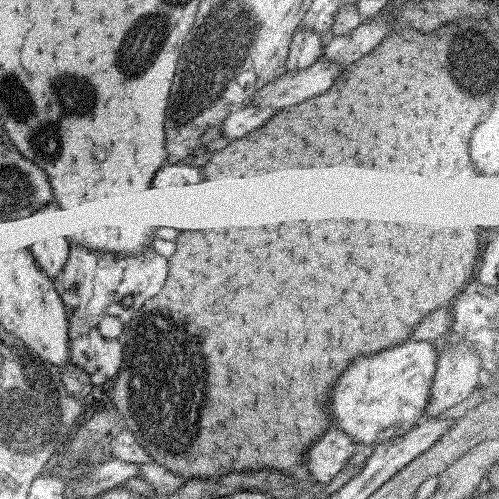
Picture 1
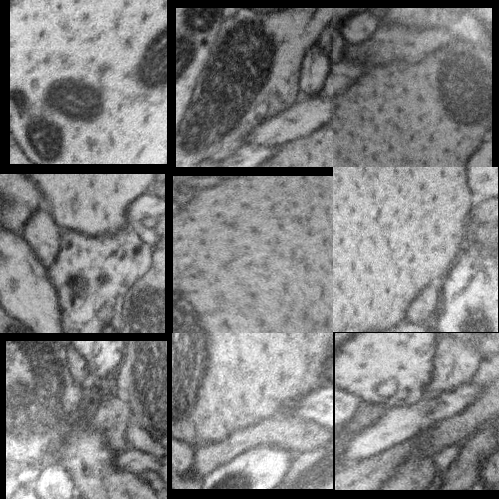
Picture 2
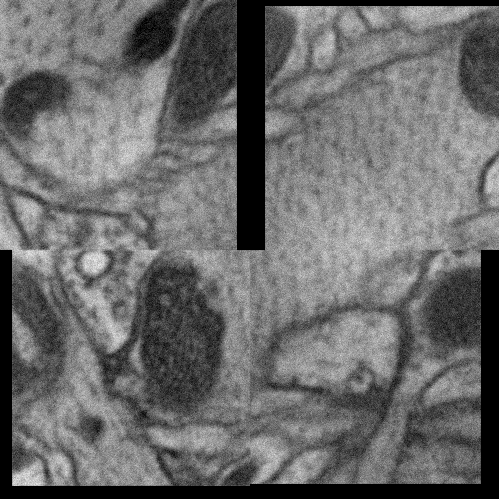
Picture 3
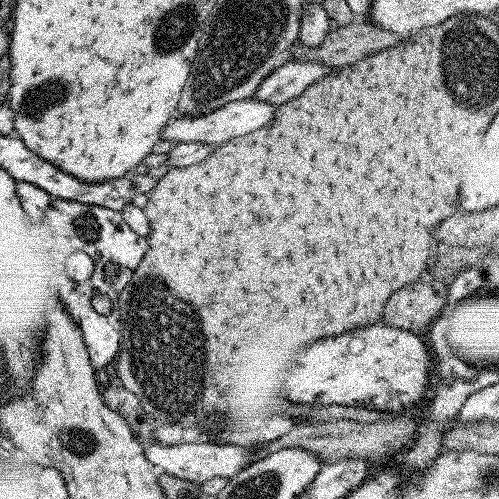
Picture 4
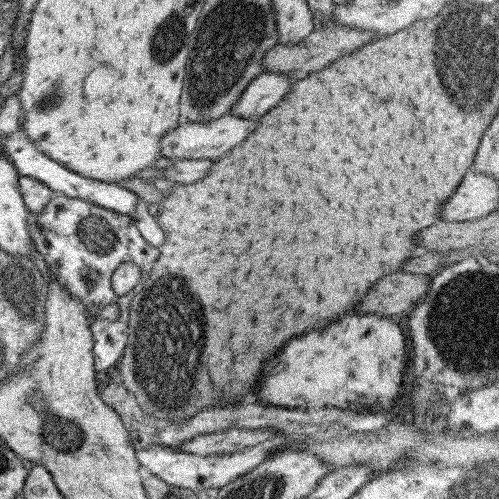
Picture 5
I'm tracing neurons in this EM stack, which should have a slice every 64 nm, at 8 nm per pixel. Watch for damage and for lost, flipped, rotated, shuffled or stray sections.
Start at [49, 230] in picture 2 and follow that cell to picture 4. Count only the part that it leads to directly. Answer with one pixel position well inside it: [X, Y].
[34, 199]

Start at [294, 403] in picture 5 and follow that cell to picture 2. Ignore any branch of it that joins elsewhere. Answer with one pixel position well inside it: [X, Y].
[401, 352]

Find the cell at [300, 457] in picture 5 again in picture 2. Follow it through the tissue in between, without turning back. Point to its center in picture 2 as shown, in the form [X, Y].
[247, 480]

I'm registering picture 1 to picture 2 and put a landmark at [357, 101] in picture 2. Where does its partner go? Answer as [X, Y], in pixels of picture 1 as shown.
[364, 72]

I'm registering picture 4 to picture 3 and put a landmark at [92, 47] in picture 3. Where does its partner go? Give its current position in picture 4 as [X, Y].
[111, 50]

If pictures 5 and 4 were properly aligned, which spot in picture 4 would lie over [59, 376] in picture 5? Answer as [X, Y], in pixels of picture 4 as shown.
[59, 373]

